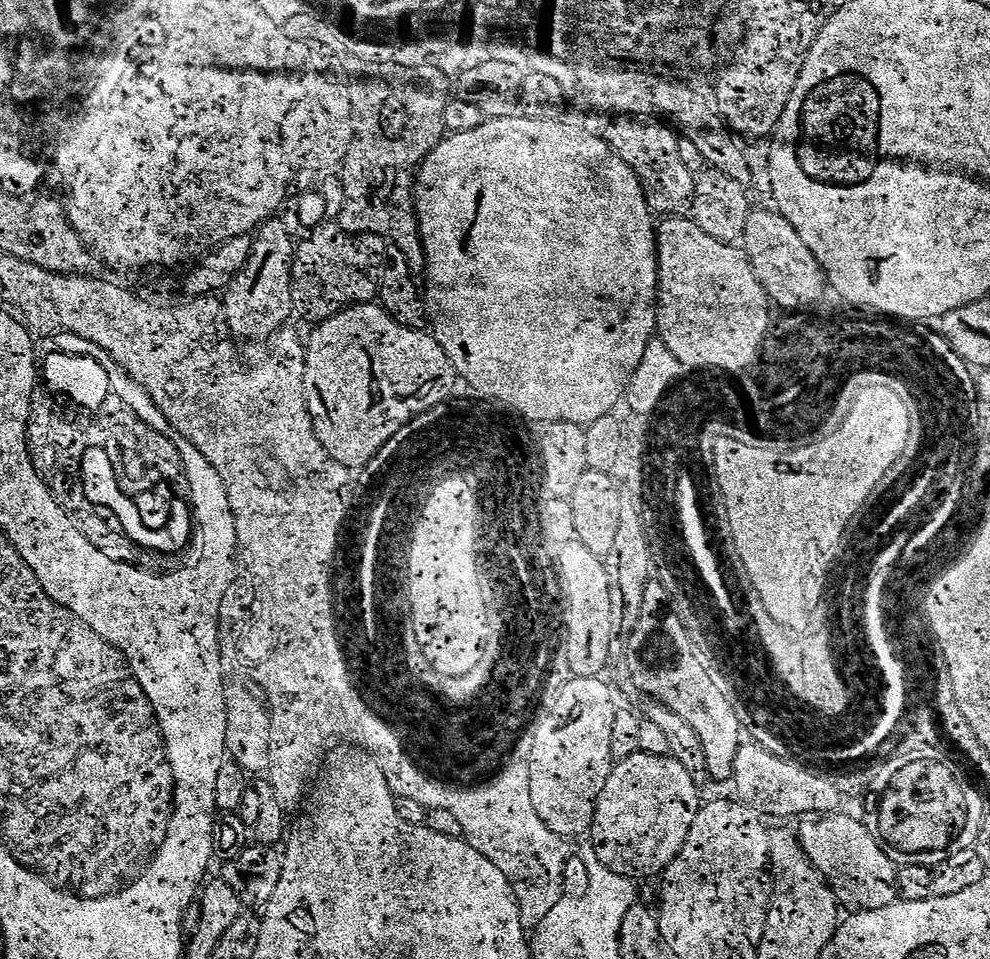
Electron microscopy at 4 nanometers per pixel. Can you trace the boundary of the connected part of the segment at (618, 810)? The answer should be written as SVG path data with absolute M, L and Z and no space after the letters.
M639 750L633 752L633 756L626 757L621 764L619 761L613 767L606 782L606 790L598 800L590 843L602 866L614 870L614 874L622 874L629 878L659 877L678 858L698 818L702 807L700 788L696 785L691 770L682 761L676 760L675 755L651 756Z

